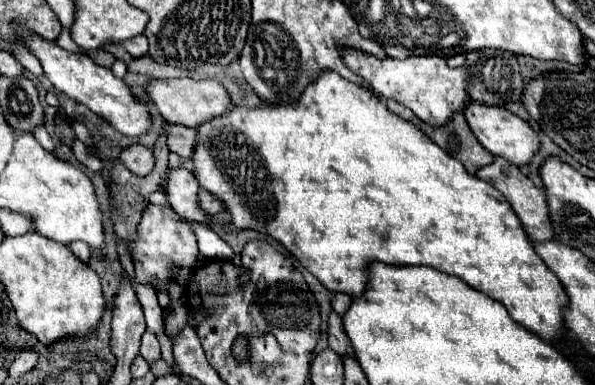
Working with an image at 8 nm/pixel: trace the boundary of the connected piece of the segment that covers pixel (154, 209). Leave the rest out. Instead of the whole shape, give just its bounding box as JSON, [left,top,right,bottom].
[131,204,199,288]

